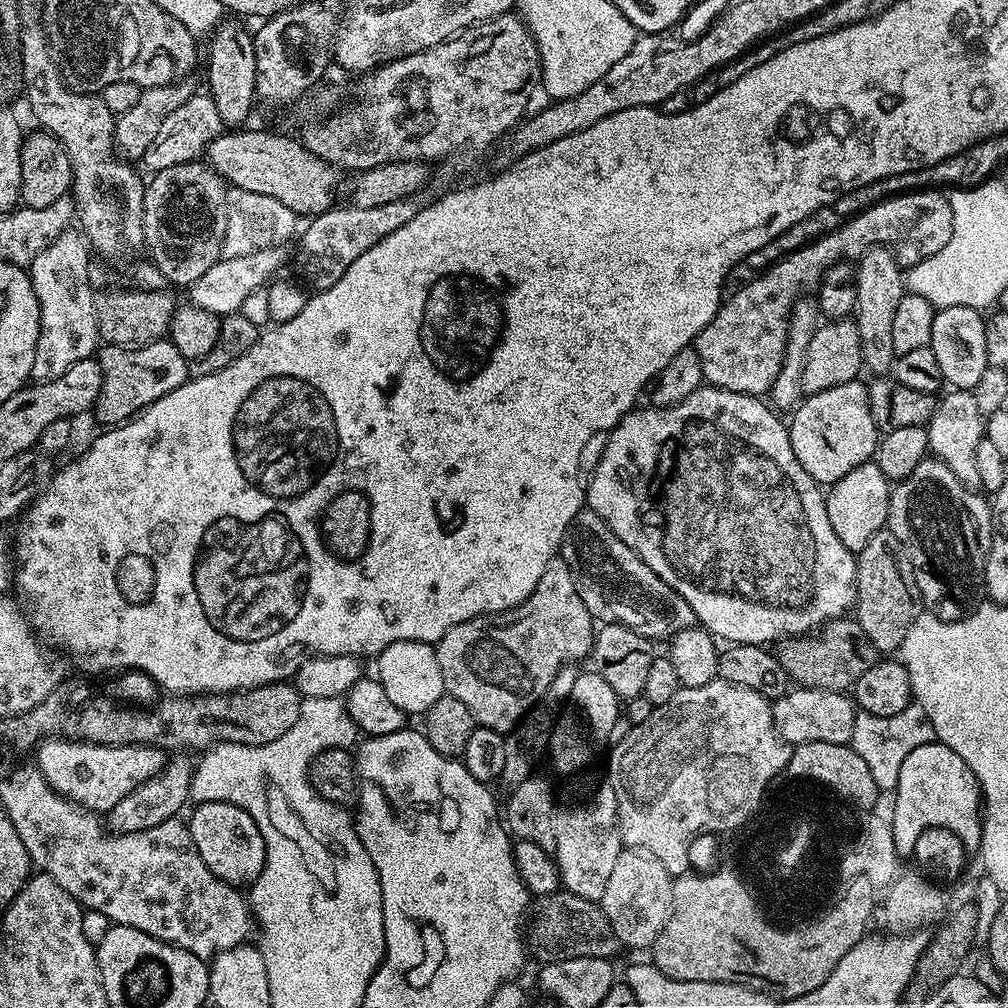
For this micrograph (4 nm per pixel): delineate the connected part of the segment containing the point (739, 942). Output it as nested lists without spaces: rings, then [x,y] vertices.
[[[711,870],[705,871],[704,874],[705,876],[685,874],[673,879],[672,913],[650,949],[651,963],[656,965],[659,972],[675,980],[743,984],[753,990],[771,990],[780,998],[810,994],[810,990],[818,990],[818,986],[822,986],[822,982],[830,978],[830,970],[834,970],[834,966],[838,966],[838,962],[846,958],[848,951],[859,940],[864,939],[870,928],[872,911],[878,903],[874,886],[870,886],[866,878],[858,878],[857,882],[848,883],[844,903],[839,903],[835,911],[828,911],[823,920],[785,935],[773,932],[765,925],[764,920],[757,915],[748,892],[744,891],[732,876],[715,875]]]

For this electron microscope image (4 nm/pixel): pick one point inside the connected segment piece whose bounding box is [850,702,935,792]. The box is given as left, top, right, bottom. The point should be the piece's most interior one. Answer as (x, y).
(883, 741)

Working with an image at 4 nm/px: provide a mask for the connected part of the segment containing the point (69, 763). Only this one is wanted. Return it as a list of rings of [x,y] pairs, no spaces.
[[[45,738],[36,750],[34,763],[48,785],[97,814],[109,813],[140,783],[159,775],[166,763],[165,749],[150,744],[90,744],[79,738]]]

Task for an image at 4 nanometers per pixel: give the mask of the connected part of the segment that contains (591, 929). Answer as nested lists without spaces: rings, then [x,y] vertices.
[[[551,892],[548,896],[539,897],[530,912],[530,919],[526,924],[526,948],[544,964],[553,964],[559,960],[570,958],[602,958],[612,960],[615,952],[622,948],[620,939],[614,934],[610,926],[610,918],[606,918],[603,907],[597,901],[578,898],[573,892]]]

